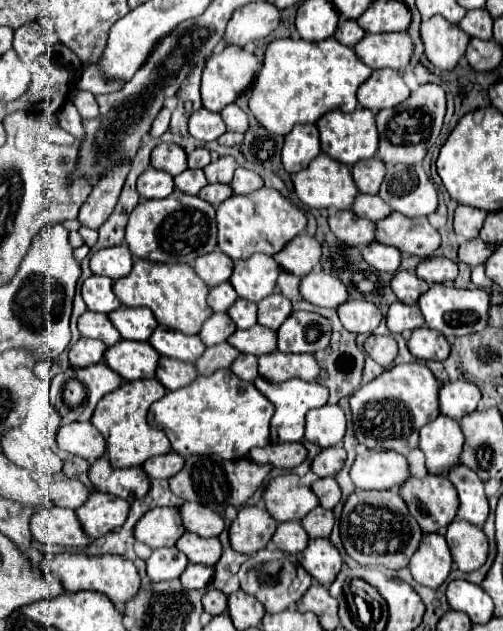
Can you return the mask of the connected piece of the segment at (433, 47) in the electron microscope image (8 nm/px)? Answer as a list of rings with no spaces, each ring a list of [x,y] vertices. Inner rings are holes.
[[[432,16],[420,24],[420,40],[424,44],[426,58],[440,70],[452,70],[464,56],[468,46],[468,34],[452,26],[444,16]]]

